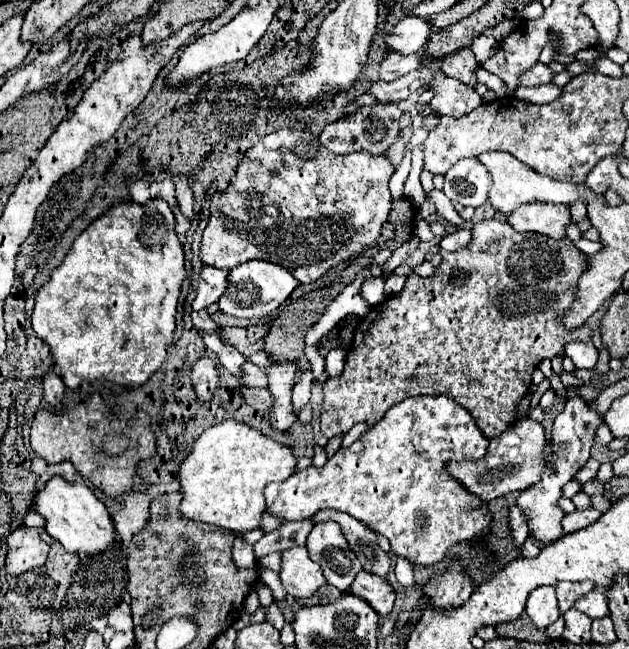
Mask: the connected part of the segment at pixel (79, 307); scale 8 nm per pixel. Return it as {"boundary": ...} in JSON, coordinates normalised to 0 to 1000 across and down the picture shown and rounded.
{"boundary":[[[245,305],[229,317],[216,311],[178,317],[118,370],[99,407],[83,419],[79,435],[57,450],[51,505],[60,521],[79,533],[79,545],[111,601],[127,598],[130,589],[149,586],[216,598],[264,555],[264,536],[273,530],[280,505],[283,456],[296,428],[293,388],[277,351],[277,330],[254,305]]]}

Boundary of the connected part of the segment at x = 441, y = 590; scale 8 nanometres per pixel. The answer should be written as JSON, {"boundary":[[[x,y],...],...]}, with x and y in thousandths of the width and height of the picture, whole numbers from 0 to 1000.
{"boundary":[[[722,866],[706,888],[687,891],[674,903],[674,915],[693,940],[719,940],[747,921],[750,897],[741,888],[734,888],[731,872]]]}

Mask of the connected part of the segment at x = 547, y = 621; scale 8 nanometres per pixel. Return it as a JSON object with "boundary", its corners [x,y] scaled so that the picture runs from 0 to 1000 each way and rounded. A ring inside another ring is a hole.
{"boundary":[[[859,903],[852,906],[836,928],[836,946],[855,968],[868,968],[881,961],[890,949],[887,924],[884,924],[884,909],[881,903]]]}

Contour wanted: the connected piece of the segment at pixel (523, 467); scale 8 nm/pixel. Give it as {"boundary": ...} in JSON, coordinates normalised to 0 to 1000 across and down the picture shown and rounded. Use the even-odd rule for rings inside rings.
{"boundary":[[[833,644],[833,647],[824,647],[820,653],[814,653],[795,672],[782,675],[779,690],[766,709],[734,712],[734,715],[719,712],[712,718],[712,724],[747,758],[754,758],[757,764],[779,773],[789,764],[811,761],[811,758],[833,755],[833,752],[846,752],[846,746],[852,746],[852,740],[862,740],[862,733],[878,721],[874,715],[865,715],[865,690],[871,690],[871,675],[868,675],[862,653],[852,647]]]}

